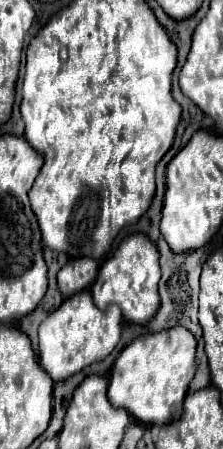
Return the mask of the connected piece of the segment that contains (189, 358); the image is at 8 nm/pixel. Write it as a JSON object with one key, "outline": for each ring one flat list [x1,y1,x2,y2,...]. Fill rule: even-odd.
{"outline":[[174,327,136,337,114,361,108,399,148,425,164,425,180,417,188,385,196,373,196,341,188,329]]}

